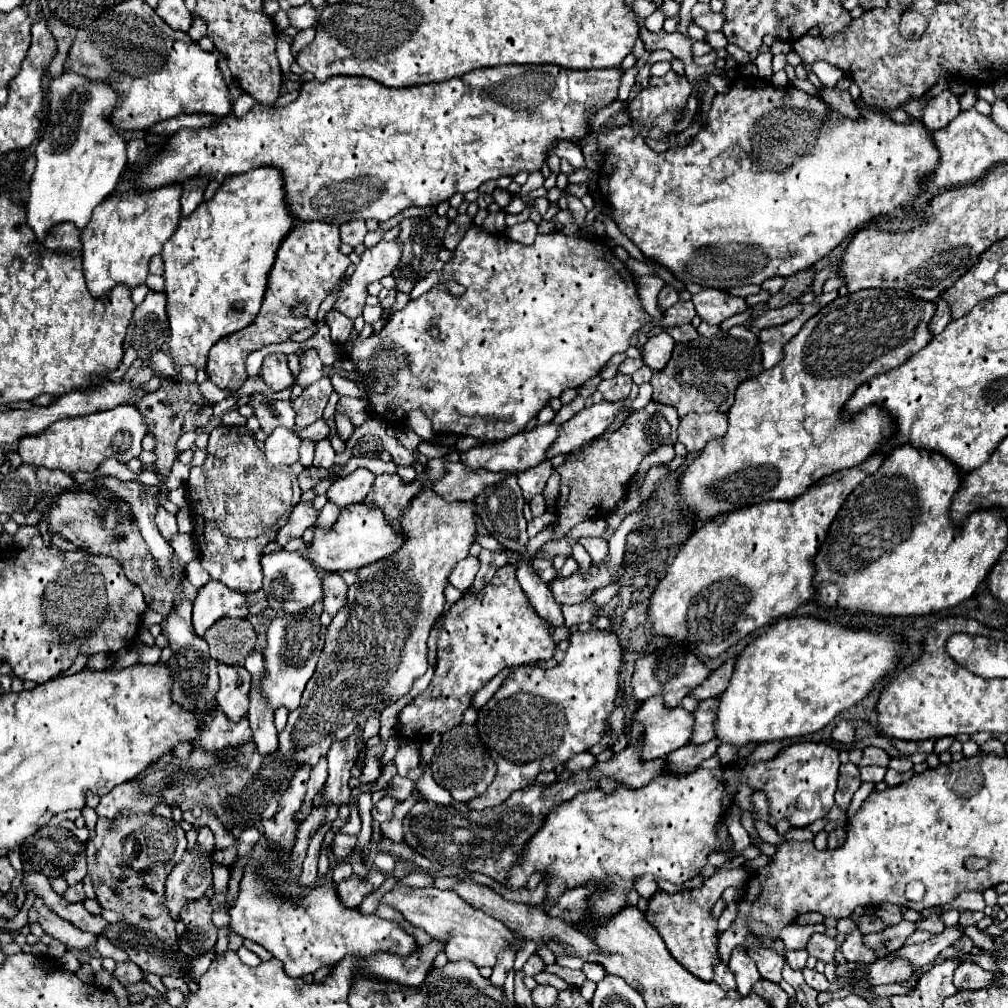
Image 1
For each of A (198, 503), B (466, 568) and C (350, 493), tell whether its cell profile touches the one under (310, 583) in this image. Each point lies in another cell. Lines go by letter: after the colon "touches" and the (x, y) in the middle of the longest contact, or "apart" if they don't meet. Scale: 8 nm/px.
A: touches (261, 571)
B: apart
C: apart

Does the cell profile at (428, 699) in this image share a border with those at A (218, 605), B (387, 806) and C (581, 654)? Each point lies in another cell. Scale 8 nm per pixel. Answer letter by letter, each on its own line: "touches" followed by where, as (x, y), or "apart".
A: apart
B: apart
C: touches (524, 664)

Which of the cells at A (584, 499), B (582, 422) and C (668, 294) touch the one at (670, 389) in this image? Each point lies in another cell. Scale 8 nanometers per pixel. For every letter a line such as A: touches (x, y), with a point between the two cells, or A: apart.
A: touches (668, 405)
B: apart
C: apart

